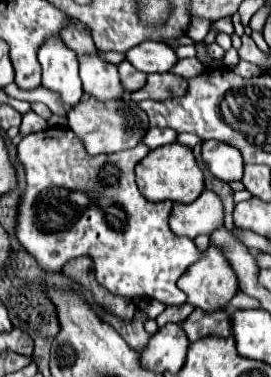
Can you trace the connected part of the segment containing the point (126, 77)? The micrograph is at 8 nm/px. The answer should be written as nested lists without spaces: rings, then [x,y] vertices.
[[[121,62],[121,84],[127,92],[133,92],[133,90],[139,90],[143,84],[145,84],[145,74],[135,70],[129,62]]]

